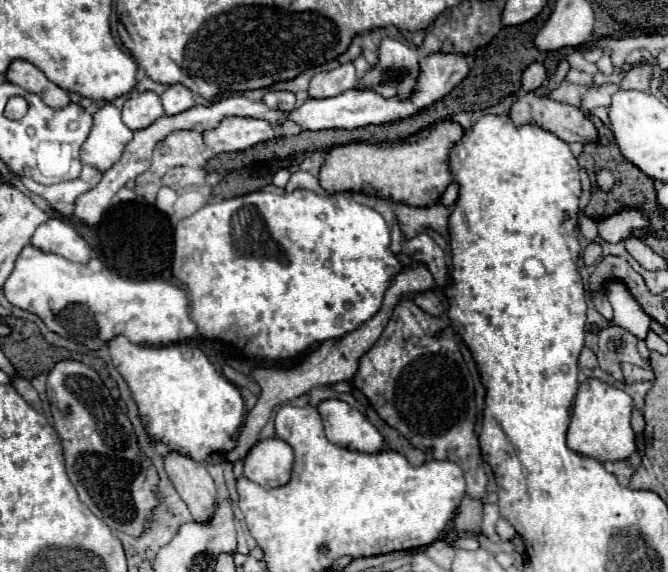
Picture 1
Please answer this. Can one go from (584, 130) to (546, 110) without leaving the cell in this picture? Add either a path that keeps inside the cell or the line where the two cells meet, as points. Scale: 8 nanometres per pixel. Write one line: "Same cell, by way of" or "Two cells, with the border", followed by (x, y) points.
Same cell, by way of (565, 123)

